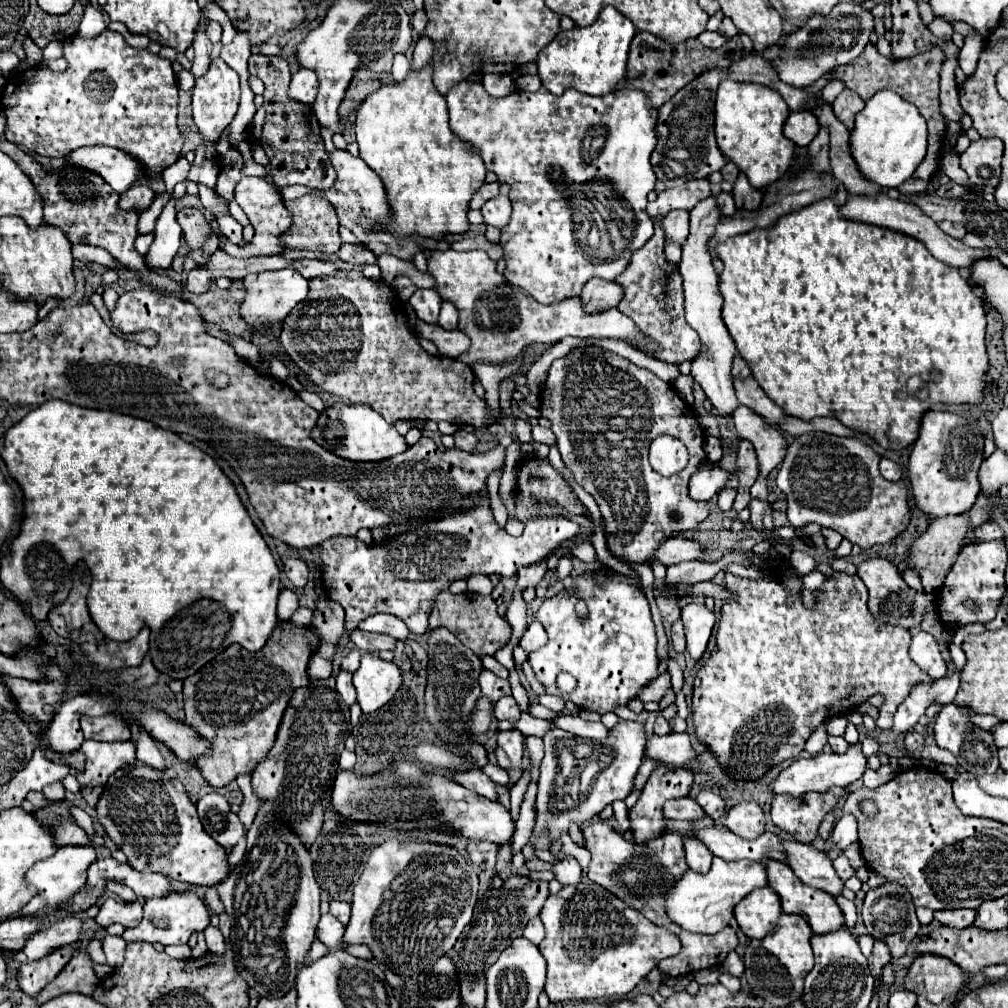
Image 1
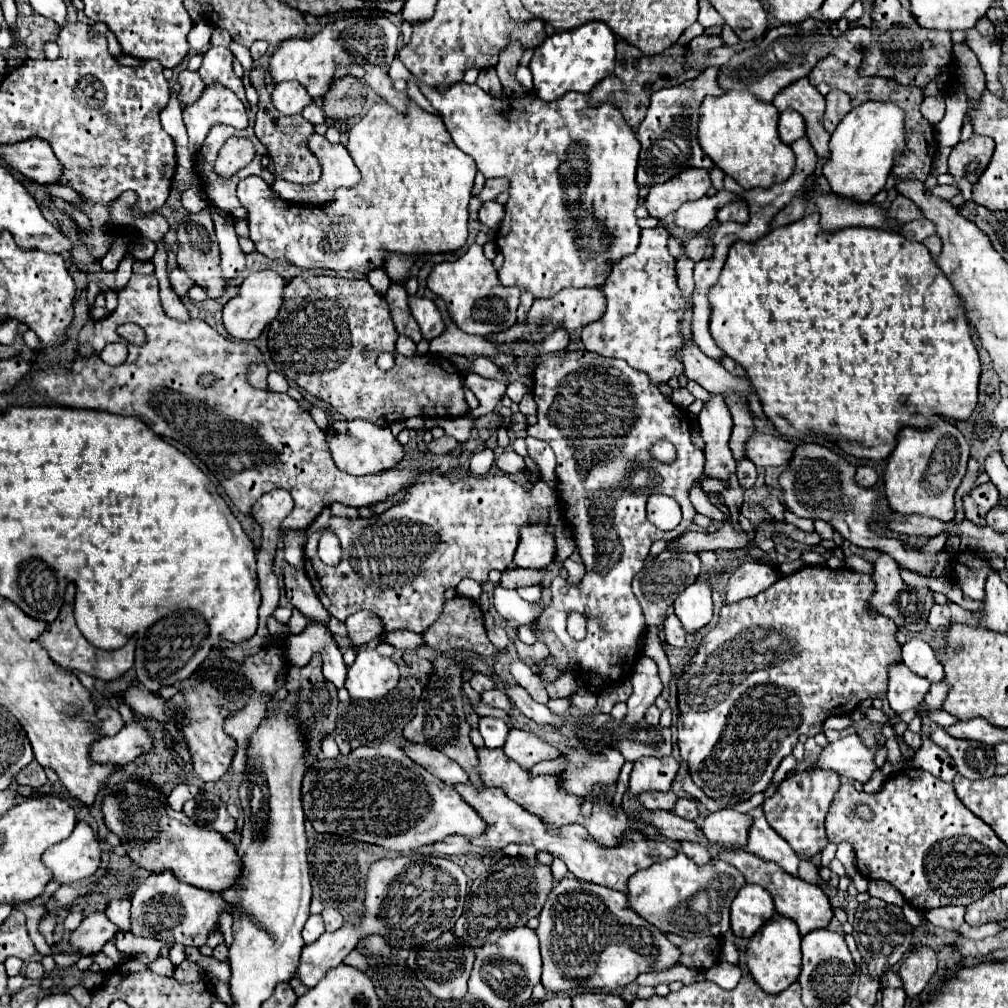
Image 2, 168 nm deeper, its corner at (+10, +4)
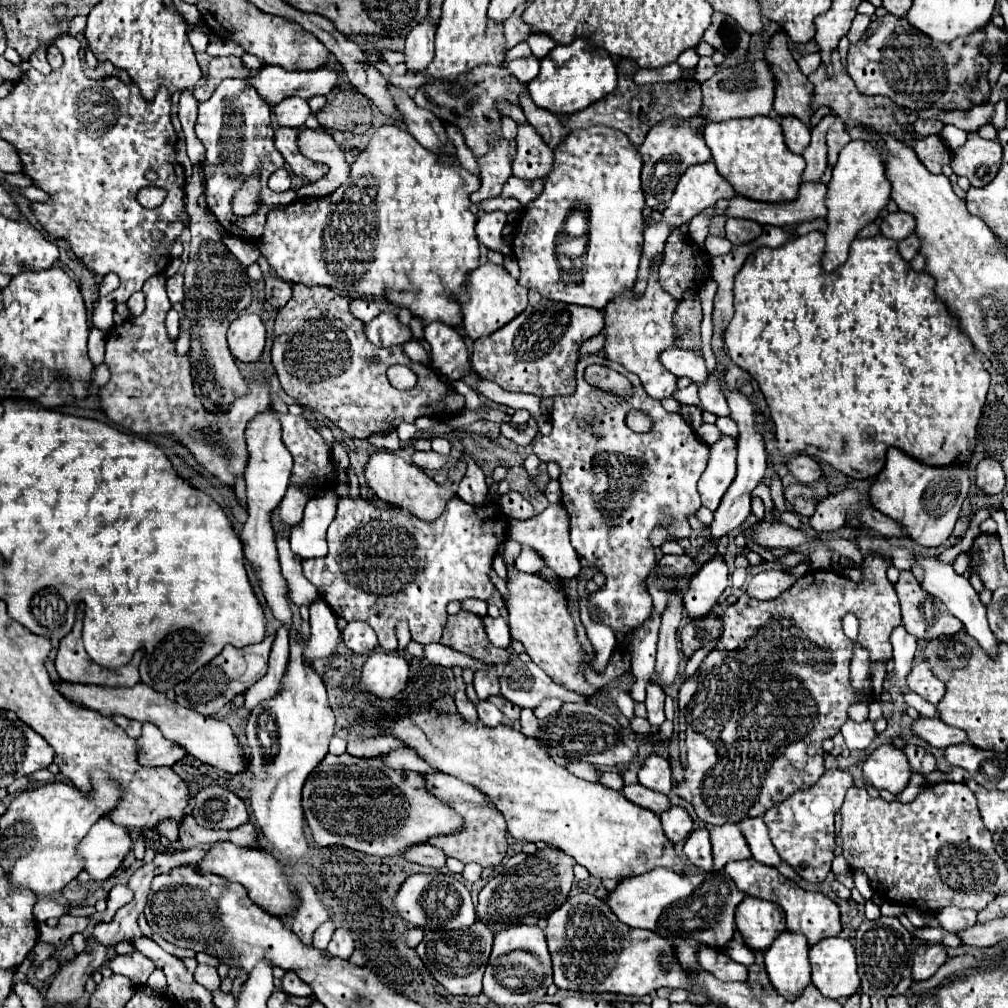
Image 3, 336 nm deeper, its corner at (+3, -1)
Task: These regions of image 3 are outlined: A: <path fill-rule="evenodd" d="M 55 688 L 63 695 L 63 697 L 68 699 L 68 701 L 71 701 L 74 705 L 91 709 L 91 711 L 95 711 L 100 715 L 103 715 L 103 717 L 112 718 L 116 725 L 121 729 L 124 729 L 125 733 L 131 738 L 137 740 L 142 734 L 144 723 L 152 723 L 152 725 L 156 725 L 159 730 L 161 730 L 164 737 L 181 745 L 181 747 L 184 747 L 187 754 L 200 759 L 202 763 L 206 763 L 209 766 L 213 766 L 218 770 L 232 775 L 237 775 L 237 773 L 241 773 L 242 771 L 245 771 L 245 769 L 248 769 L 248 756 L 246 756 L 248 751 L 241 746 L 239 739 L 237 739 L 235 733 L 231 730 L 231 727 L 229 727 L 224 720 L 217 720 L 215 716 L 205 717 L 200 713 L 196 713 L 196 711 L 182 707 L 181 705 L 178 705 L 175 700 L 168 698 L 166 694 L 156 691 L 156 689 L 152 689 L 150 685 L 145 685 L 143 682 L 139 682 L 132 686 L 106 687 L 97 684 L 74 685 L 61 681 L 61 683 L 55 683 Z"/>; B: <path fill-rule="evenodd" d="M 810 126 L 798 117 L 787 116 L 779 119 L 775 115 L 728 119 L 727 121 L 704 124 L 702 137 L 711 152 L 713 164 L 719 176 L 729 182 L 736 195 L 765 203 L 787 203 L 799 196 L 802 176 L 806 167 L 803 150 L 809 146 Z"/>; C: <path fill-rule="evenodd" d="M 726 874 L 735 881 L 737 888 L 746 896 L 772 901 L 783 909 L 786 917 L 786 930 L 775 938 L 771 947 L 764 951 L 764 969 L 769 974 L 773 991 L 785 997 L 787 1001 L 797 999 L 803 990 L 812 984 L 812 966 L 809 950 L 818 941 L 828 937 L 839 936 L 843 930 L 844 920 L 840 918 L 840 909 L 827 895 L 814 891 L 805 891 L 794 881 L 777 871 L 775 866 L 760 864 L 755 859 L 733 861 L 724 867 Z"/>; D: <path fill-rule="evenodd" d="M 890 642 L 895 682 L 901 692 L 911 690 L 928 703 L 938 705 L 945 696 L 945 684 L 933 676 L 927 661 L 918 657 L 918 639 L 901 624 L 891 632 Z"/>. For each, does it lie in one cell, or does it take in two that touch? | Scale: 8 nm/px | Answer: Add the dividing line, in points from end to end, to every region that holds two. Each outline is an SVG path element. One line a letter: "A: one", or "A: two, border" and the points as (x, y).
A: two, border (112, 718), (117, 714), (121, 714), (139, 720), (143, 724)
B: two, border (779, 119), (784, 144), (793, 152), (801, 155)
C: two, border (786, 930), (801, 933), (810, 946)
D: two, border (917, 656), (906, 675), (905, 682), (908, 689)

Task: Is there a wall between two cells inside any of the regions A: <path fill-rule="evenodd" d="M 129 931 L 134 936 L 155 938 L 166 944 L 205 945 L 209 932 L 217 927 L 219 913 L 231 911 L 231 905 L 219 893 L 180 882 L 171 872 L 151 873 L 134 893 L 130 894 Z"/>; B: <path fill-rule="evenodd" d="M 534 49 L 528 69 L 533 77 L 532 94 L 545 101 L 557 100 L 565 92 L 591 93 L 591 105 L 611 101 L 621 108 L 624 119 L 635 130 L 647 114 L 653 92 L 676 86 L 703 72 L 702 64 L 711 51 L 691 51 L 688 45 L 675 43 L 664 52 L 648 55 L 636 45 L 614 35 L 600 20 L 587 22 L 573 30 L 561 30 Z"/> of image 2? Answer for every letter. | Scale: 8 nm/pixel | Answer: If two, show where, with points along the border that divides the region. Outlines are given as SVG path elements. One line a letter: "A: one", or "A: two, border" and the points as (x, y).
A: one
B: two, border (618, 38), (615, 42), (614, 67), (591, 92)

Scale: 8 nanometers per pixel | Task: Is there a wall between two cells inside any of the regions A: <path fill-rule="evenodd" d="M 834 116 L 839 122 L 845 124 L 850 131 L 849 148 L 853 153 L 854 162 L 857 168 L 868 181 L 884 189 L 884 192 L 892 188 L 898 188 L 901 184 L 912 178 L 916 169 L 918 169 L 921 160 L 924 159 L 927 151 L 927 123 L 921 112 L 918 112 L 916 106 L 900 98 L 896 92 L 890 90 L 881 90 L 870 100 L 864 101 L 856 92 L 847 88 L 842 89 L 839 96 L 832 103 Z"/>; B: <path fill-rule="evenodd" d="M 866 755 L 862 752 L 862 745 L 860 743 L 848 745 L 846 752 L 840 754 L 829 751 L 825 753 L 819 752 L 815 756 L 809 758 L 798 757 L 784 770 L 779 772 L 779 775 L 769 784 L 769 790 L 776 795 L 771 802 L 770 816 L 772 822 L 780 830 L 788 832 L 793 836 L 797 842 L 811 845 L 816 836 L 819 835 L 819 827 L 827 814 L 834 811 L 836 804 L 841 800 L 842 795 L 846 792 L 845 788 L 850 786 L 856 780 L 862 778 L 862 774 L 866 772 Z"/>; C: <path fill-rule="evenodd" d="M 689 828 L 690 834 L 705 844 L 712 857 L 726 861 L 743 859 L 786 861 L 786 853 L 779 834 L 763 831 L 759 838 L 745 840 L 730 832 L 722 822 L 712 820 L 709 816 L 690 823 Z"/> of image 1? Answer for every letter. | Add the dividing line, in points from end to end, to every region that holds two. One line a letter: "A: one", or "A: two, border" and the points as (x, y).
A: two, border (865, 101), (862, 109), (854, 117), (851, 131)
B: two, border (844, 788), (833, 786), (823, 792), (812, 790), (800, 796), (786, 793), (776, 795)
C: one

